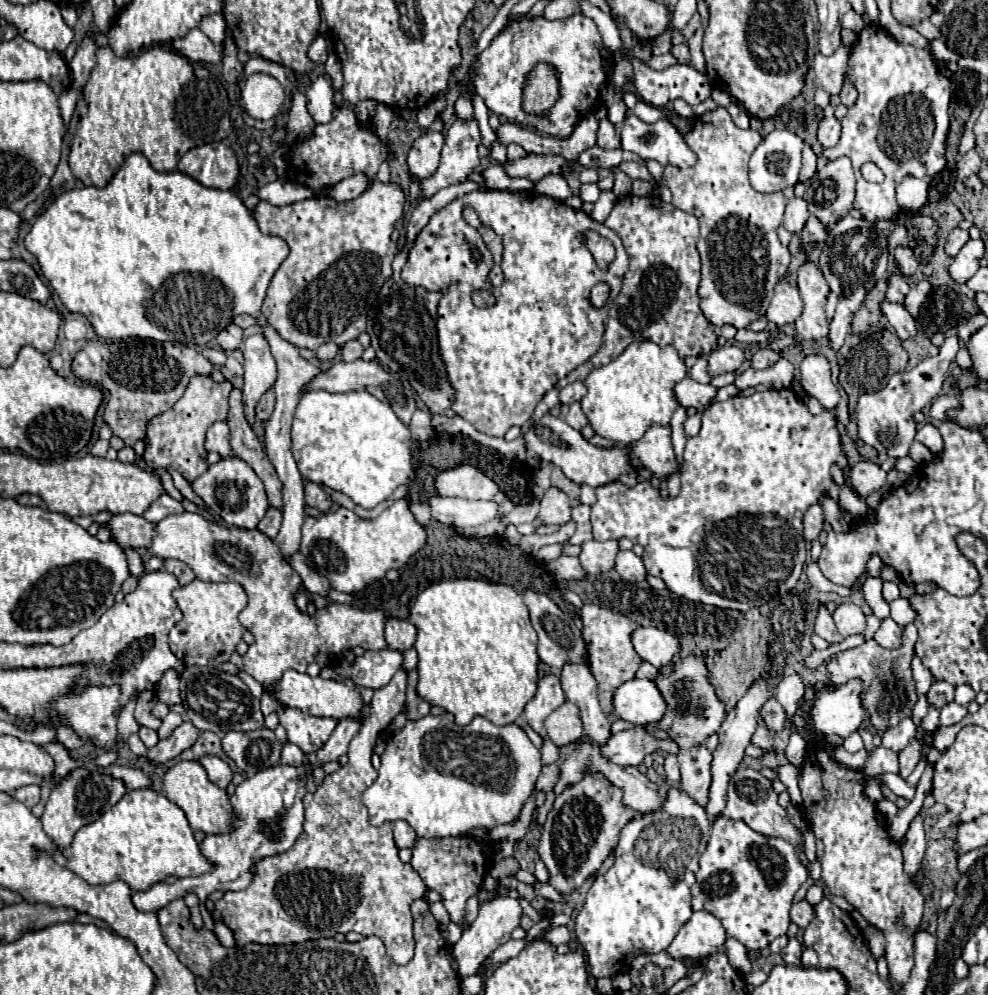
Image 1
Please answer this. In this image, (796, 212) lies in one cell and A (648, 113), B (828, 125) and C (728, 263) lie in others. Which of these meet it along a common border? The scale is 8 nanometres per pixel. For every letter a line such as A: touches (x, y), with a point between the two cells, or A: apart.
A: apart
B: apart
C: touches (784, 211)

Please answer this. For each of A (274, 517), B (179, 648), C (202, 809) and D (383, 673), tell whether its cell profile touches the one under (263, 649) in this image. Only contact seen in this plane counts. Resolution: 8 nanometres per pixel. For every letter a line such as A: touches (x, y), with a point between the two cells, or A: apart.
A: touches (265, 534)
B: touches (241, 587)
C: apart
D: touches (375, 650)

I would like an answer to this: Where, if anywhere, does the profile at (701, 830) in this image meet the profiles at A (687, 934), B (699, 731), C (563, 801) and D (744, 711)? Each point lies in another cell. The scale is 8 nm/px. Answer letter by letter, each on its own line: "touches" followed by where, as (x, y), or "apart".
A: touches (679, 930)
B: touches (692, 797)
C: touches (621, 830)
D: touches (707, 815)

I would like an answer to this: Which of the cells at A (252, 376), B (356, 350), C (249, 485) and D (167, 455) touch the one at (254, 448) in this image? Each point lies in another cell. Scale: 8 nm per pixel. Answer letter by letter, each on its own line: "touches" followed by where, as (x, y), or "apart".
A: touches (243, 409)
B: apart
C: touches (255, 475)
D: touches (228, 404)

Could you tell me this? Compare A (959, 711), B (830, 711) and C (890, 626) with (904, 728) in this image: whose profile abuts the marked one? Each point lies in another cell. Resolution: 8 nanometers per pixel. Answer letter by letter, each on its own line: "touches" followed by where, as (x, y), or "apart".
A: apart
B: apart
C: apart

